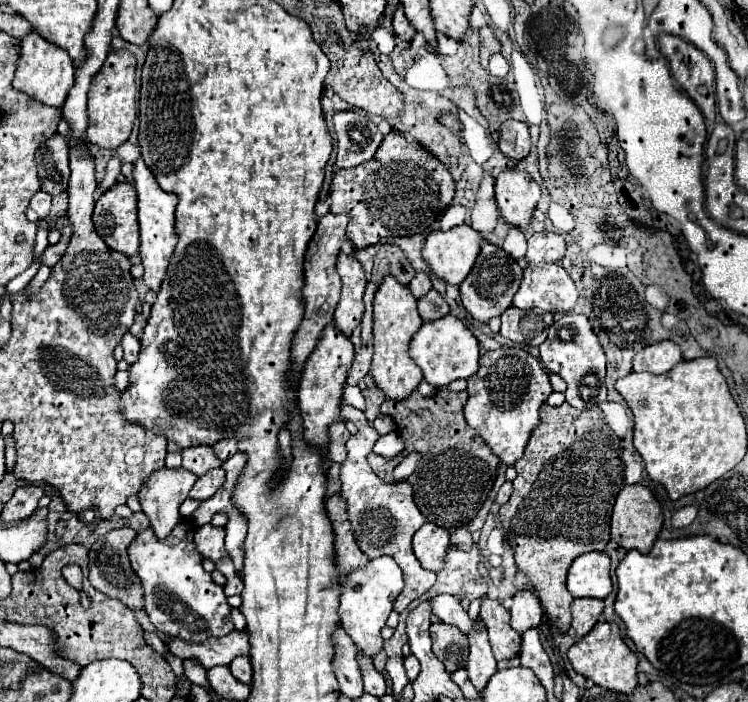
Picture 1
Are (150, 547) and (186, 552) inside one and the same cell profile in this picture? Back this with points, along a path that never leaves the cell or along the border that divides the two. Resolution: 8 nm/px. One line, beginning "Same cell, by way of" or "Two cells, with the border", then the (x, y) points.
Same cell, by way of (185, 554)

